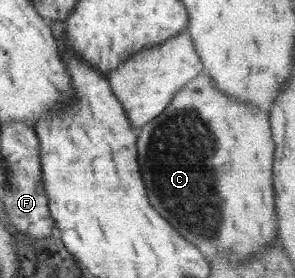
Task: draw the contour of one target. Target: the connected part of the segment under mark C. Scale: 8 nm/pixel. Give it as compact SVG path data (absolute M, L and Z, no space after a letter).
M199 74L175 93L173 101L153 122L137 131L138 164L151 206L209 262L219 250L233 250L239 252L235 258L247 258L277 236L273 202L275 143L269 117L270 111L229 98L215 88L209 76Z

